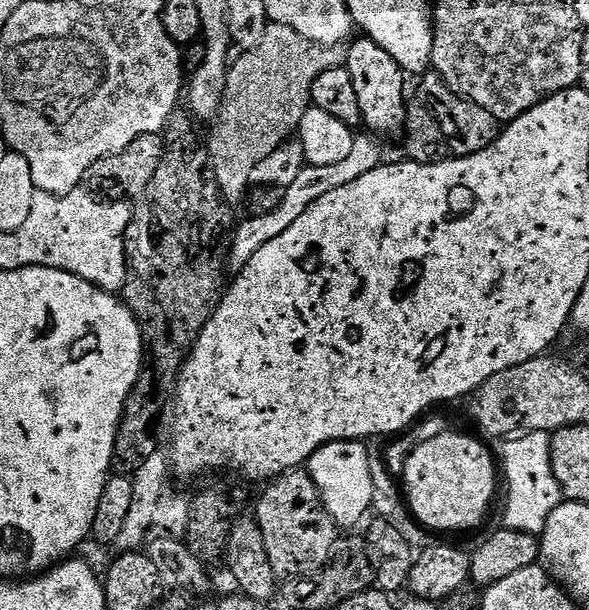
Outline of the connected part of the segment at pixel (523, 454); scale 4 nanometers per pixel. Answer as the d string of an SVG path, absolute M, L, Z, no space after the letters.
M526 434L516 440L505 440L500 443L499 466L503 471L504 485L505 482L509 485L504 522L508 529L527 532L534 536L540 535L551 512L555 512L555 508L563 501L561 489L551 468L549 439L549 434Z

